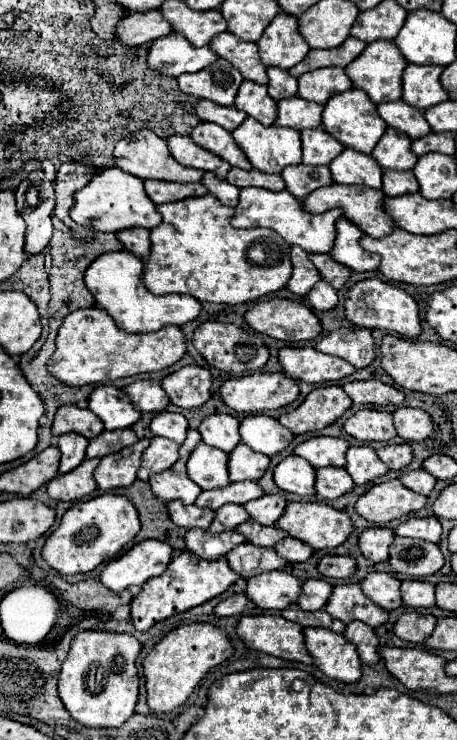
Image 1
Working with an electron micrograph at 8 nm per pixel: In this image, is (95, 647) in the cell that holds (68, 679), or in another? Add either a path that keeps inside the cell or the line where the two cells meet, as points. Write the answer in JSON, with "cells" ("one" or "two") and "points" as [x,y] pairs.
{"cells":"one","points":[[82,665]]}

